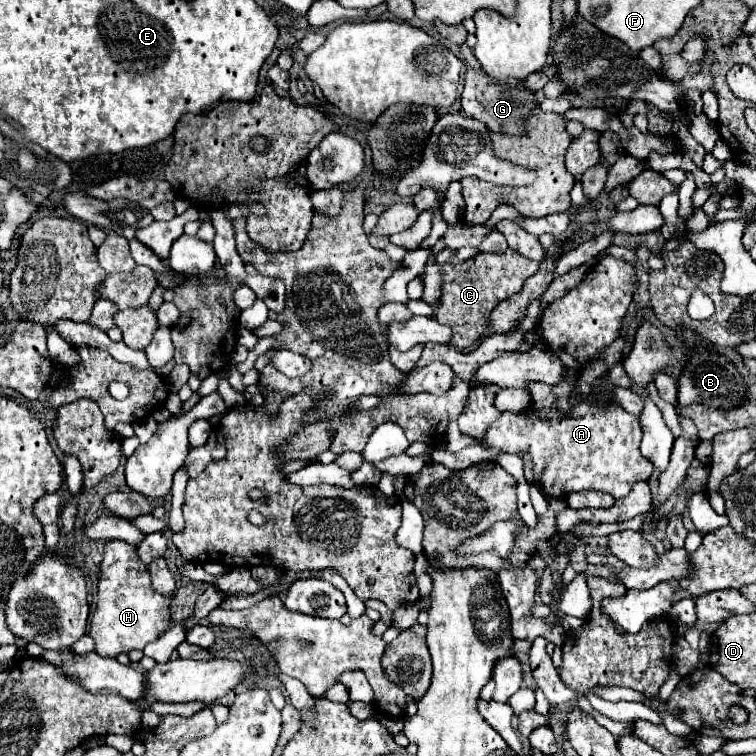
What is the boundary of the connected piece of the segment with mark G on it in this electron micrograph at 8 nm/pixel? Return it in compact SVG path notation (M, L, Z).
M467 44L459 46L459 58L465 62L465 84L463 84L463 94L461 94L461 108L465 116L477 118L489 126L493 132L509 132L509 134L521 134L523 132L523 118L537 108L535 94L523 90L521 80L509 80L505 84L497 84L493 78L489 78L477 58L473 56L471 48Z

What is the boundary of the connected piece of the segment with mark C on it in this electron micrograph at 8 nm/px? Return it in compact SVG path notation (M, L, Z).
M507 248L501 254L479 252L477 256L465 260L463 264L445 262L445 264L437 264L437 268L441 274L441 288L443 288L441 306L437 310L437 322L451 326L453 330L449 342L451 346L459 350L467 350L483 336L483 330L487 326L487 314L491 314L491 310L499 302L517 294L523 288L525 280L539 270L539 262L529 260L519 252Z

